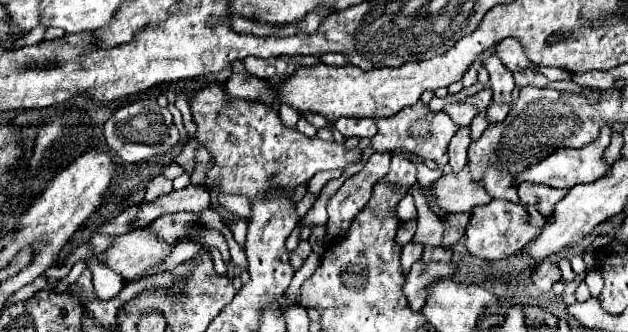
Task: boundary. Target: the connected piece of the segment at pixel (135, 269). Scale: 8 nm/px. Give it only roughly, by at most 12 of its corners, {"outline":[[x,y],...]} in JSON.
{"outline":[[148,228],[114,236],[102,262],[124,280],[164,262],[172,246]]}

